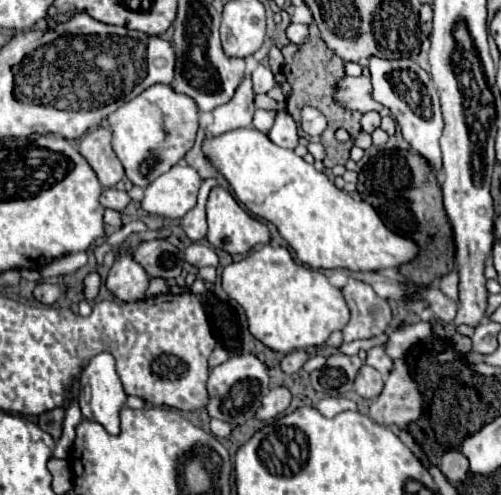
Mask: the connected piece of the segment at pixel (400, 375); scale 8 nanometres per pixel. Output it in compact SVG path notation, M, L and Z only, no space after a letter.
M402 359L394 361L394 371L384 383L384 391L372 401L370 417L384 427L396 425L406 429L422 413L422 399L418 385L412 381Z

